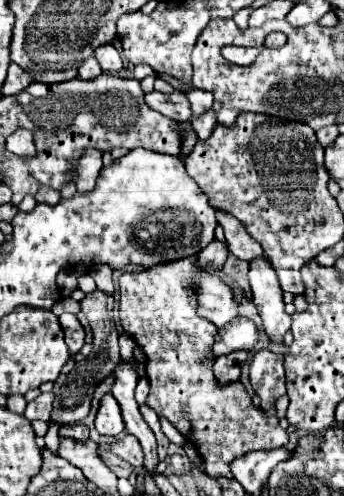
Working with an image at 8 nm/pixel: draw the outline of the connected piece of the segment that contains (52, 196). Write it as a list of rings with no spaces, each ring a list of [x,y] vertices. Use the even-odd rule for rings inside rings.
[[[40,187],[38,193],[34,195],[34,199],[36,199],[36,201],[46,201],[46,203],[50,203],[50,205],[56,205],[56,203],[60,201],[60,191],[56,191],[56,189],[52,189],[52,187]]]

